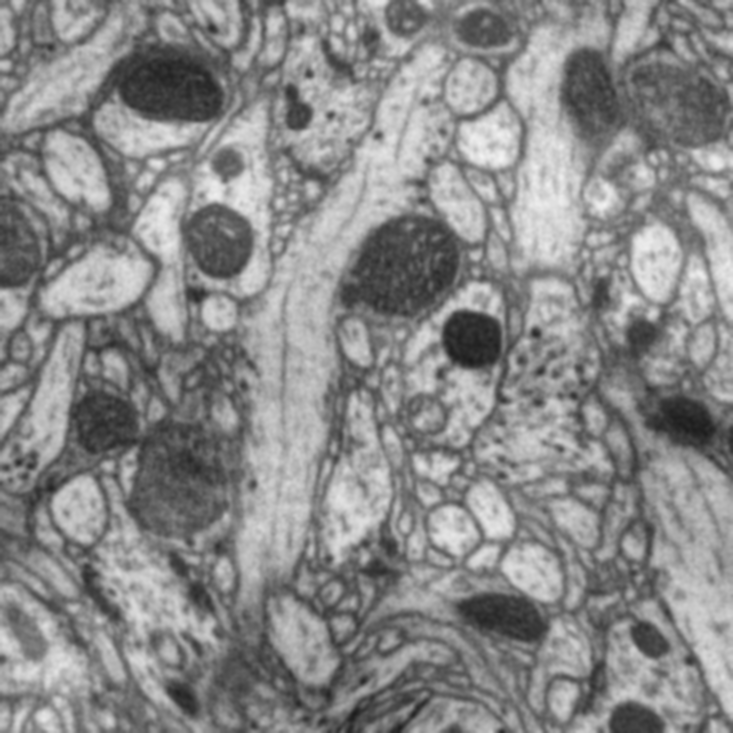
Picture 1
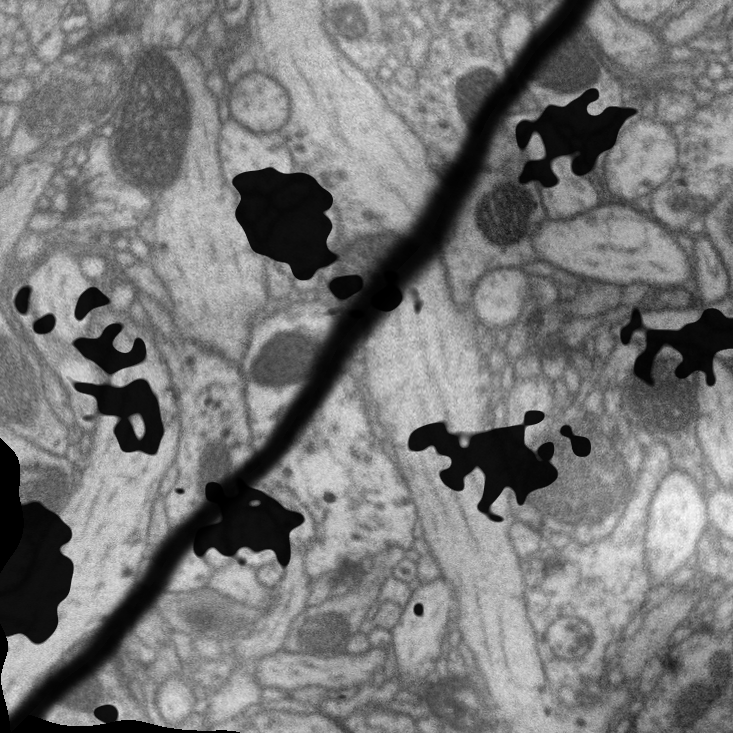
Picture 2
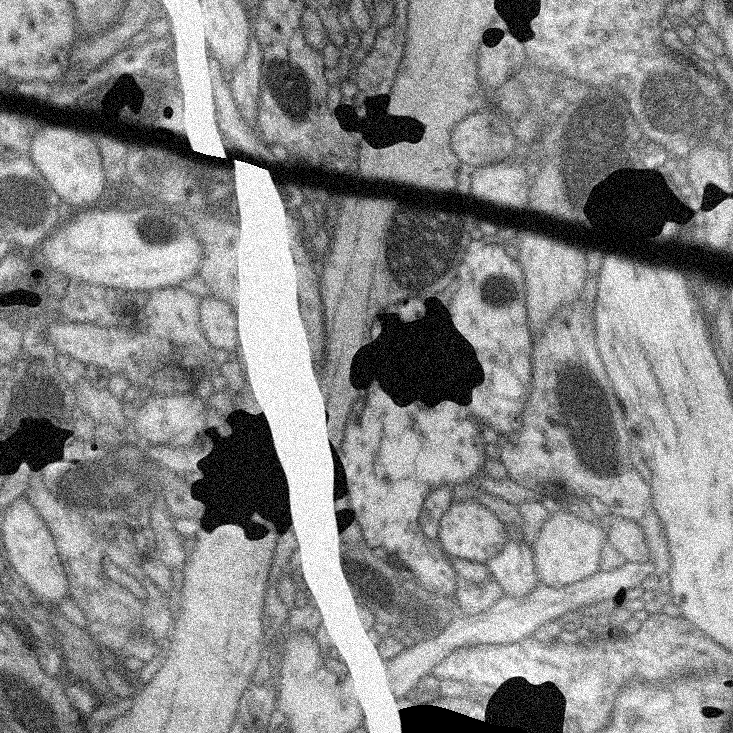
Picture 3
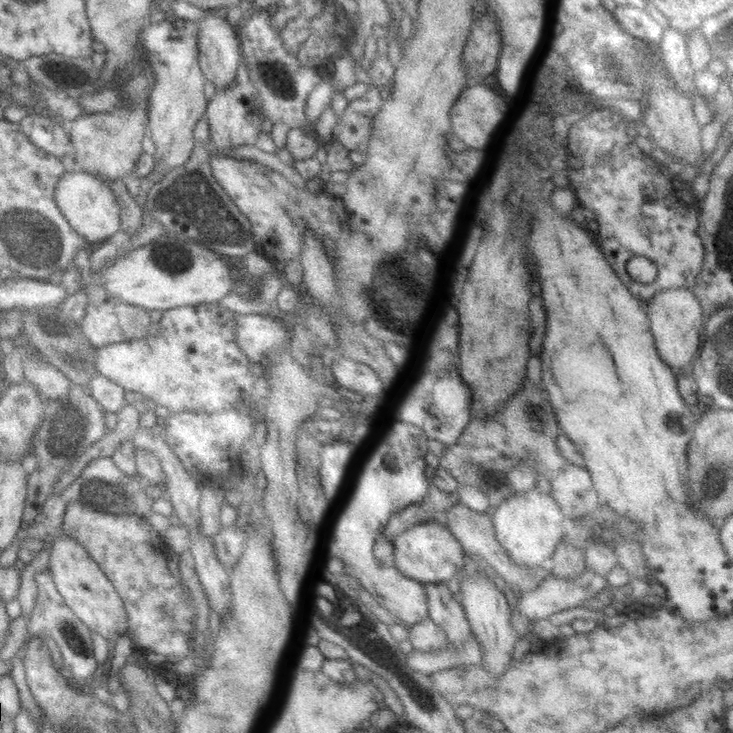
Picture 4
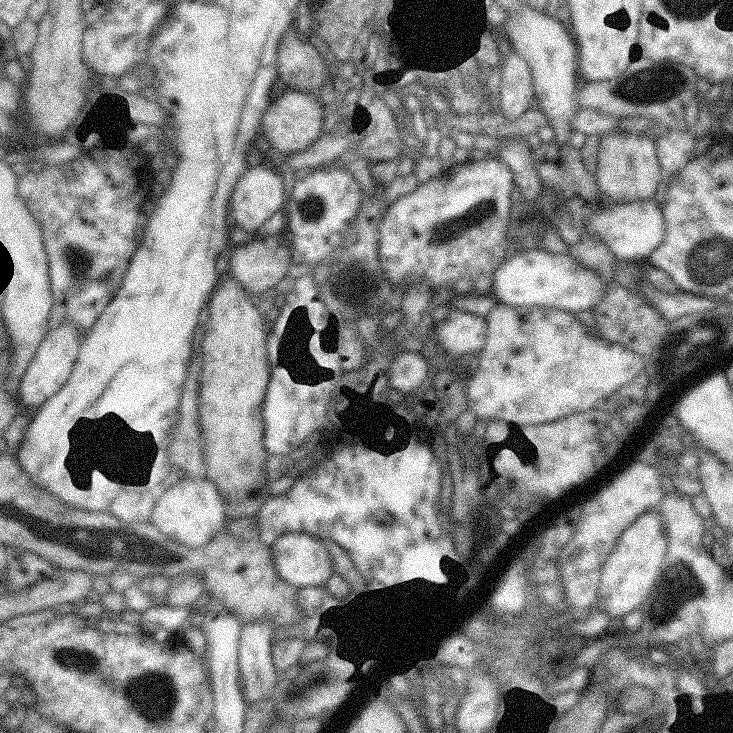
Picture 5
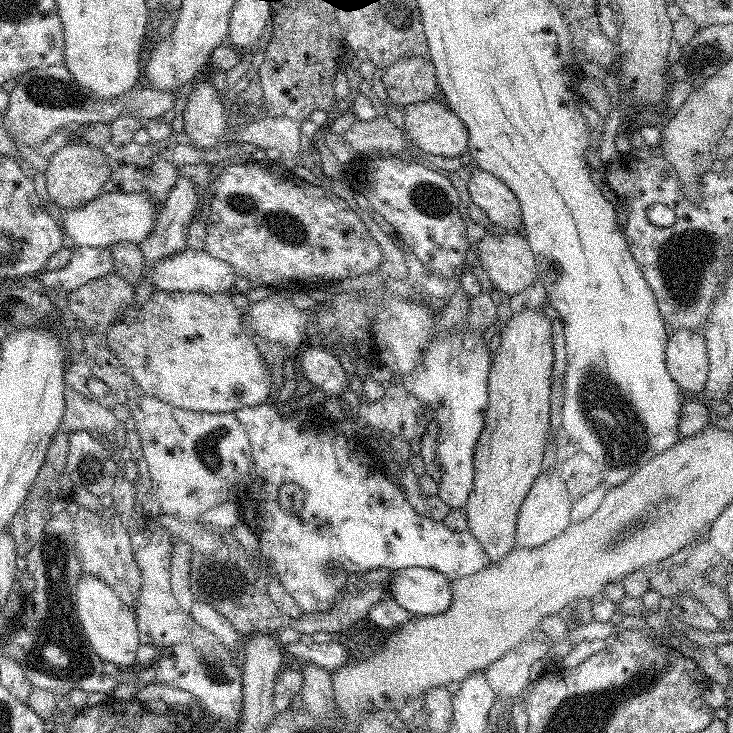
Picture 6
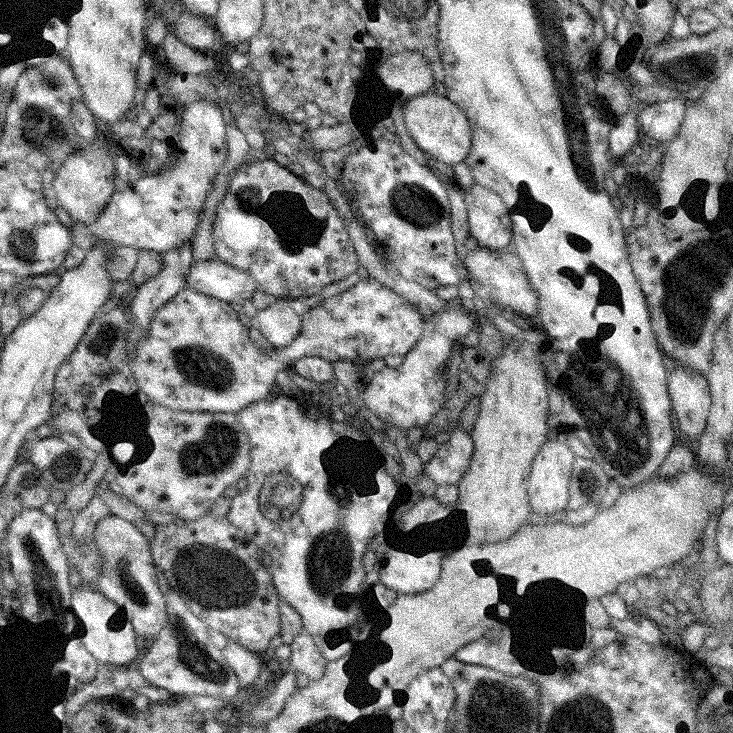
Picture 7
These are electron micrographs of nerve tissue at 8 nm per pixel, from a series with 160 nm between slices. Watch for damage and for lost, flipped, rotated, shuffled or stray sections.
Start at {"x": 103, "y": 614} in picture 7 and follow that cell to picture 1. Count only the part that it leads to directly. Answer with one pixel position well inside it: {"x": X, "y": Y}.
{"x": 77, "y": 506}

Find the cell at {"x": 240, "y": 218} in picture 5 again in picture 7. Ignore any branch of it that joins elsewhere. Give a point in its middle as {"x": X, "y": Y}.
{"x": 489, "y": 225}

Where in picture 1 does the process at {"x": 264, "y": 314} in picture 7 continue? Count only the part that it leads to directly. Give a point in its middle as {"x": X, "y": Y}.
{"x": 217, "y": 313}

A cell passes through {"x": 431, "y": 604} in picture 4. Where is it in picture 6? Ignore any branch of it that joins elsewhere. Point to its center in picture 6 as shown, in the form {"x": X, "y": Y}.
{"x": 470, "y": 708}

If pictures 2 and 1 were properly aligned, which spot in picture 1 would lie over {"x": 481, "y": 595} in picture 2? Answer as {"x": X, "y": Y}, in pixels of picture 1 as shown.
{"x": 252, "y": 641}

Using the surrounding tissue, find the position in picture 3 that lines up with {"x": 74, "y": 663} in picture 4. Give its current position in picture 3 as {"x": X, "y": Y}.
{"x": 41, "y": 655}

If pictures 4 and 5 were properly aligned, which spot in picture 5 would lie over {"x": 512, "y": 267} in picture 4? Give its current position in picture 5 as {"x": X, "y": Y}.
{"x": 216, "y": 281}

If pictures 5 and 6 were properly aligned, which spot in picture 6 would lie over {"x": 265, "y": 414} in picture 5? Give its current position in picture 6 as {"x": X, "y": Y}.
{"x": 487, "y": 438}

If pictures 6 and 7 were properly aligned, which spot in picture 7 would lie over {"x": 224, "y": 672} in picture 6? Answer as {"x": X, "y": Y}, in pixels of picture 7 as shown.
{"x": 230, "y": 676}

